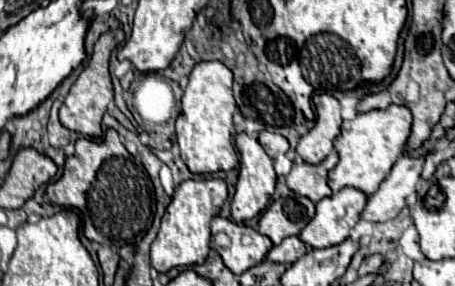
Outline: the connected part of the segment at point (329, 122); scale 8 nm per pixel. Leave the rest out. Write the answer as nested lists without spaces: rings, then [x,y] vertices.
[[[329,93],[315,95],[313,103],[317,111],[317,121],[315,127],[299,139],[297,153],[303,157],[305,163],[317,165],[333,151],[333,141],[341,131],[341,106]]]

